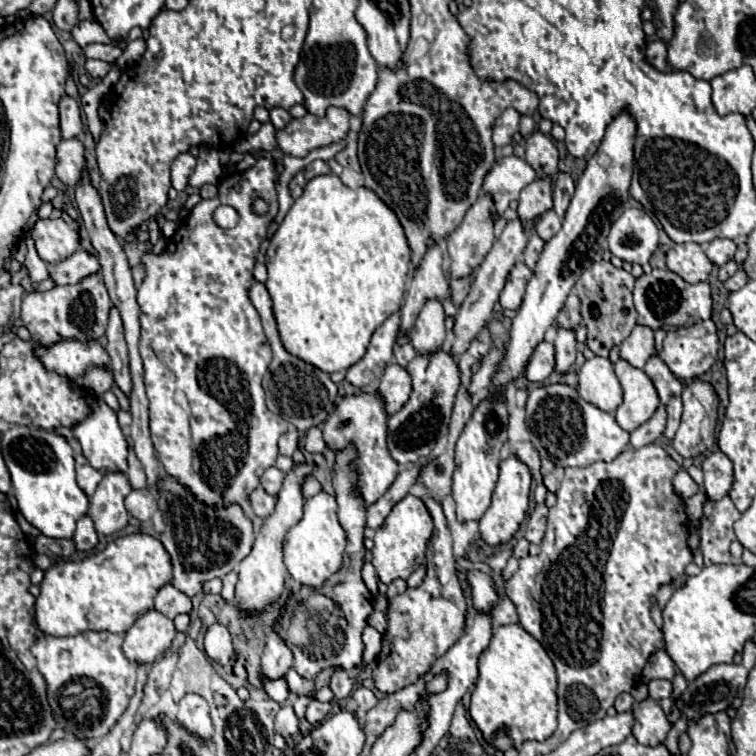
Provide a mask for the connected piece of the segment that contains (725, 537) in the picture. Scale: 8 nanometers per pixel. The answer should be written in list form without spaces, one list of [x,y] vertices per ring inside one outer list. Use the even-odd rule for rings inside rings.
[[[730,496],[704,502],[704,516],[698,528],[704,566],[728,564],[732,560],[730,544],[736,540],[734,522],[740,516],[742,514],[736,510]]]

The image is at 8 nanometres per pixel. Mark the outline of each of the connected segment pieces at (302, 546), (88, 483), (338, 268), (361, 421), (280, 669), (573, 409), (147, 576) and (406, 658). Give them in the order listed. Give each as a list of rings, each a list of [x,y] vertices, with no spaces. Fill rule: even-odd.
[[[320,492],[304,502],[304,518],[286,532],[284,562],[294,580],[318,588],[342,566],[344,546],[346,546],[346,532],[338,524],[336,498],[326,492]]]
[[[76,454],[74,458],[76,458],[78,486],[80,486],[80,488],[84,490],[84,494],[90,498],[90,496],[96,492],[100,480],[102,480],[102,472],[96,470],[96,468],[92,468],[92,466],[86,462],[86,458],[84,458],[82,454]]]
[[[334,174],[312,178],[304,194],[288,210],[266,252],[266,288],[272,296],[284,348],[326,374],[348,370],[364,356],[374,330],[400,308],[410,272],[408,266],[410,248],[404,230],[394,212],[372,190],[352,190]]]
[[[378,394],[346,396],[328,416],[322,428],[324,440],[328,448],[334,452],[338,450],[338,446],[346,446],[348,438],[354,438],[354,444],[358,448],[358,470],[360,470],[358,484],[366,504],[374,504],[376,500],[380,500],[398,476],[398,464],[392,460],[386,446],[386,418],[388,414],[384,412],[384,404],[378,398]]]
[[[276,630],[268,634],[268,642],[264,646],[264,654],[262,654],[262,672],[268,680],[278,680],[284,678],[286,672],[292,666],[292,652],[290,648],[286,648],[286,644],[282,644],[282,640],[278,638]]]
[[[564,384],[534,386],[530,390],[526,426],[540,458],[550,460],[560,468],[586,468],[594,462],[612,462],[630,446],[630,434],[618,426],[612,414],[582,400],[574,388]]]
[[[128,534],[122,538],[116,538],[106,544],[103,552],[86,556],[78,562],[72,560],[58,560],[54,562],[46,572],[44,580],[40,584],[40,596],[34,604],[34,622],[40,632],[48,636],[76,636],[86,630],[94,632],[114,632],[124,634],[138,616],[146,614],[154,606],[154,596],[162,584],[168,584],[172,580],[172,562],[164,546],[148,536],[148,534]]]
[[[426,498],[426,508],[434,518],[434,532],[426,550],[428,572],[418,588],[408,588],[404,594],[394,596],[388,606],[388,630],[382,638],[382,650],[374,664],[374,684],[382,694],[394,694],[412,684],[416,676],[428,672],[436,658],[444,656],[462,636],[466,626],[466,598],[456,578],[456,562],[452,556],[452,538],[448,520],[440,502]]]

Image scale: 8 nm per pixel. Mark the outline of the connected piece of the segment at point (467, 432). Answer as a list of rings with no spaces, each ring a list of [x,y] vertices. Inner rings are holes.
[[[484,398],[480,406],[474,410],[470,422],[466,424],[458,444],[456,444],[456,470],[452,482],[452,496],[456,500],[456,518],[458,522],[480,520],[492,502],[492,492],[498,480],[498,464],[500,464],[500,448],[506,442],[506,426],[508,426],[508,410],[504,400],[492,402]]]

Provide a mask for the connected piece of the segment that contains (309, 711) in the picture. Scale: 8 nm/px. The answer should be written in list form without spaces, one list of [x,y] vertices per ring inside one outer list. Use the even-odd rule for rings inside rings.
[[[314,698],[306,708],[306,720],[310,724],[320,724],[330,714],[330,710],[332,710],[332,704],[324,704],[324,702]]]

